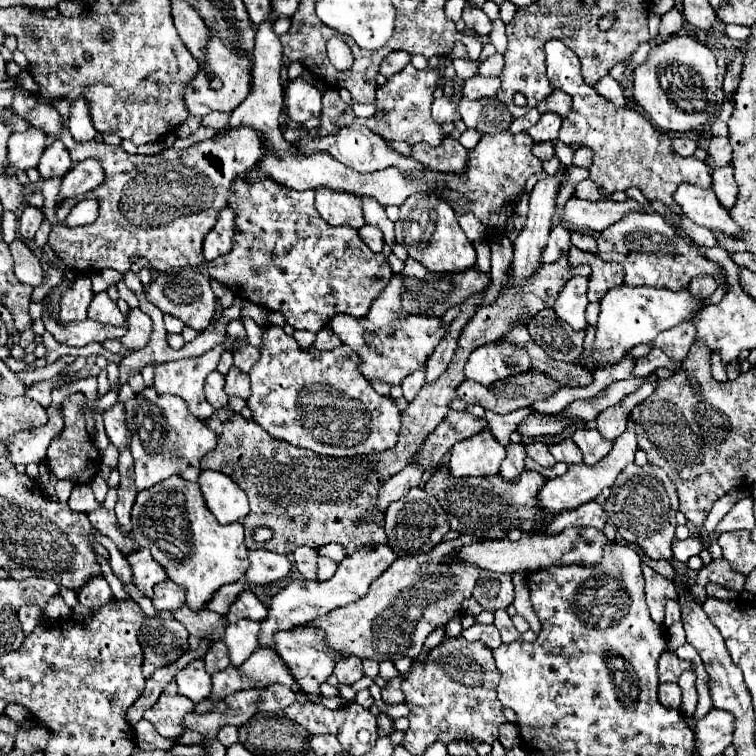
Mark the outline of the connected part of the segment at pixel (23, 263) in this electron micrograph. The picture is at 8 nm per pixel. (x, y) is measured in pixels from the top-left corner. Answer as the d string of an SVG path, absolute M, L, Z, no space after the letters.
M15 240L11 246L11 254L15 258L15 276L23 284L31 286L41 286L43 284L43 268L37 256L29 250L29 246L23 240Z

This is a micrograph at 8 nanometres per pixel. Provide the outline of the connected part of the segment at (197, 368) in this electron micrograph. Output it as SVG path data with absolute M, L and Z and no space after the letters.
M225 342L217 344L215 348L211 348L209 352L197 356L197 358L189 358L189 360L177 360L177 362L165 362L165 364L159 364L155 366L155 382L153 382L153 388L159 392L159 394L175 394L175 396L181 396L190 412L200 419L208 419L211 417L217 409L215 409L205 397L205 378L209 372L213 372L217 368L217 362L219 362L219 356L221 352L225 350Z

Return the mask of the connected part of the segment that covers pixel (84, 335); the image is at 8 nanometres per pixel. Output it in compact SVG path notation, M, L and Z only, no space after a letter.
M43 316L45 328L53 334L53 338L61 344L69 344L69 346L87 346L91 342L99 342L103 344L103 340L109 338L121 338L127 334L127 326L107 326L107 324L99 324L95 320L83 320L83 322L73 322L67 324L65 328L59 326L57 320Z

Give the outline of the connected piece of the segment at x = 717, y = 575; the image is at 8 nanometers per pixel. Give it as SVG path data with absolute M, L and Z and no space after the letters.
M719 558L719 560L713 560L711 564L703 566L699 570L699 574L697 574L697 584L705 586L709 582L715 582L715 584L719 584L723 588L733 590L733 592L743 592L745 576L731 570L731 566L723 558Z

